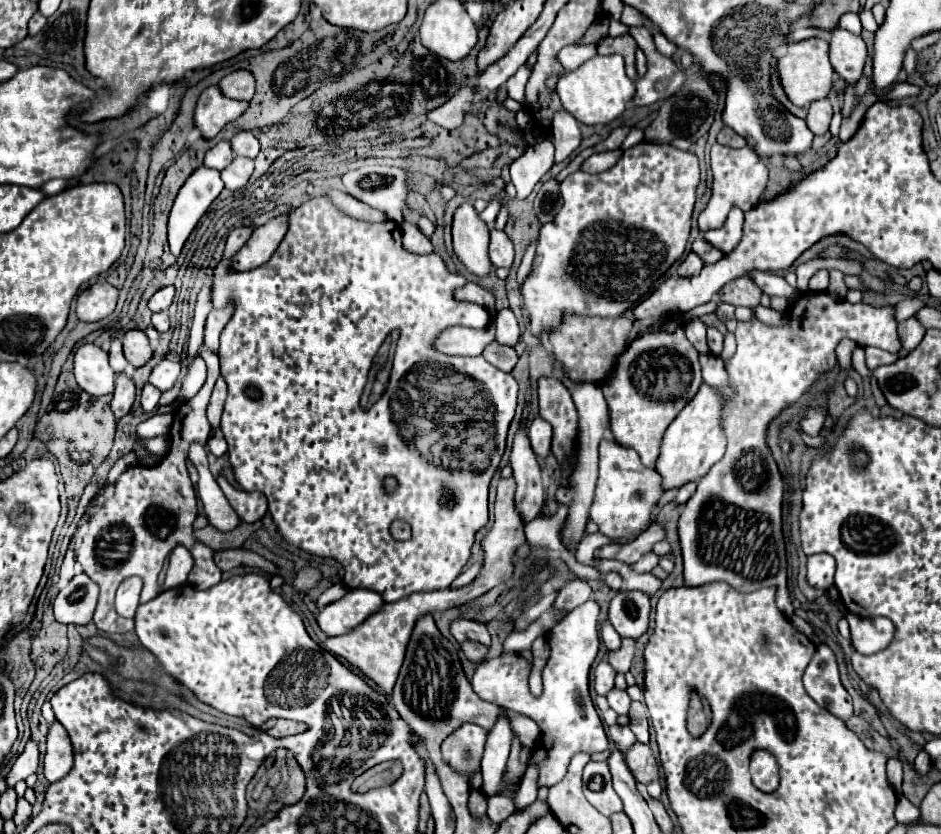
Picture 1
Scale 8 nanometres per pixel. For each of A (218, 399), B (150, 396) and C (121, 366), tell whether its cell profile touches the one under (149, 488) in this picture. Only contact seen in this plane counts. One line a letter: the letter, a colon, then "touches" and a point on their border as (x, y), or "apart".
A: touches (208, 403)
B: apart
C: apart

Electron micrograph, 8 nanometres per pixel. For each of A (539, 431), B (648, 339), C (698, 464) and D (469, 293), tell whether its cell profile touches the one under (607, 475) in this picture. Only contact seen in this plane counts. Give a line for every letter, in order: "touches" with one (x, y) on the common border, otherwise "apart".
A: apart
B: touches (635, 451)
C: touches (661, 477)
D: apart

